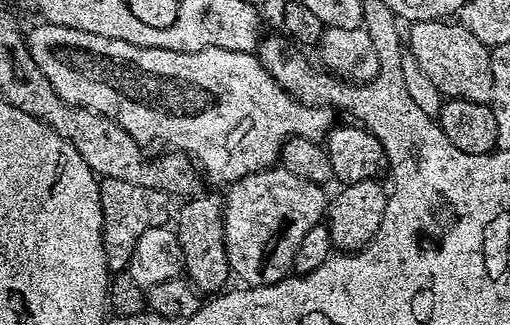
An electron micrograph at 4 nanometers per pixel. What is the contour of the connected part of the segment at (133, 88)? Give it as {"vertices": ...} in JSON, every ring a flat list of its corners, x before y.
{"vertices":[[36,23,32,30,27,30,26,44,34,63,46,75,50,87,54,87,61,99,67,105,77,105,80,109,89,109,95,113,100,113,103,117,110,118,118,127,122,127,133,139,142,147,148,147,151,141,157,141,172,151,187,153,196,162,201,174,212,181,217,181,221,187,227,187,232,182,242,179,247,173,257,173,263,169,273,168,280,159,280,146,289,141,292,137,301,137,311,141,323,142,329,132,333,129,333,110,327,105,307,105,306,103,294,99,286,92,276,80,273,79,264,69,259,56,255,52,243,53,242,51,222,51,221,49,207,49,206,51,194,51,193,53,183,53,182,51,162,51,158,47,143,49,134,47,134,43,122,43,118,39,102,39,102,35,90,35,90,31,74,31,70,27,61,25,49,25,47,23]]}

